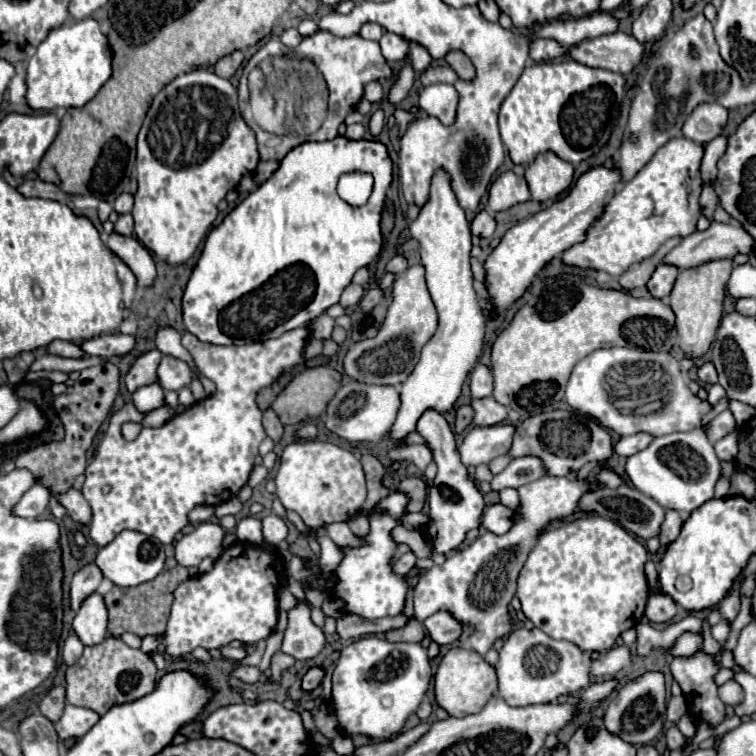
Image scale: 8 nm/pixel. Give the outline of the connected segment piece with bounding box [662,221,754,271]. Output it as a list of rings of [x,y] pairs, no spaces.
[[[714,223],[706,231],[694,231],[684,237],[678,247],[664,255],[662,263],[674,265],[680,271],[710,263],[712,259],[730,259],[736,253],[750,253],[752,237],[738,223]]]

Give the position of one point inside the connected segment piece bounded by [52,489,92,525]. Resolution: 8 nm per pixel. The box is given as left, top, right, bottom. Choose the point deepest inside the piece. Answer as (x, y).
(74, 503)

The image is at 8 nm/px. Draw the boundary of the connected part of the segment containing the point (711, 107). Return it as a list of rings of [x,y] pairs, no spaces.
[[[700,103],[686,119],[682,133],[686,139],[704,145],[722,133],[726,119],[728,119],[728,111],[718,103]]]

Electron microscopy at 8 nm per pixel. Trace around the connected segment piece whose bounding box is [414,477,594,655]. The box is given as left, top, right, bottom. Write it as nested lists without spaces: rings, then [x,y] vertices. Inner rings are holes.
[[[544,477],[520,487],[520,513],[516,513],[514,527],[506,535],[496,537],[486,531],[472,545],[448,557],[444,565],[434,565],[422,573],[414,593],[414,617],[424,621],[436,611],[450,611],[456,619],[474,627],[474,633],[470,635],[472,651],[478,655],[488,653],[492,643],[510,631],[508,607],[516,593],[516,577],[532,551],[540,529],[554,519],[572,515],[578,499],[592,487],[594,485],[588,479],[576,477]]]

